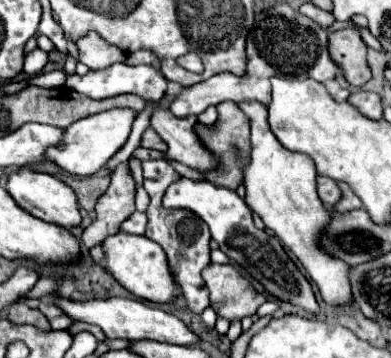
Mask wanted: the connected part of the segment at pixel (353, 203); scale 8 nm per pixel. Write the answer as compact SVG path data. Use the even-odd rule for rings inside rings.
M339 184L339 188L343 190L343 200L335 206L337 210L345 212L345 210L355 210L355 208L361 208L361 200L351 192L351 188L347 188L347 184Z

